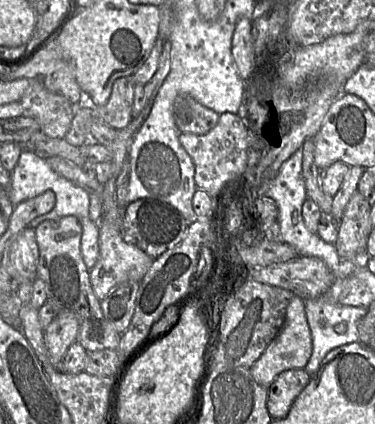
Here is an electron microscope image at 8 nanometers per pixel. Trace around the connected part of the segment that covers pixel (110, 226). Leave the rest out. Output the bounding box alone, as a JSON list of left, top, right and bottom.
[89,215,154,300]

